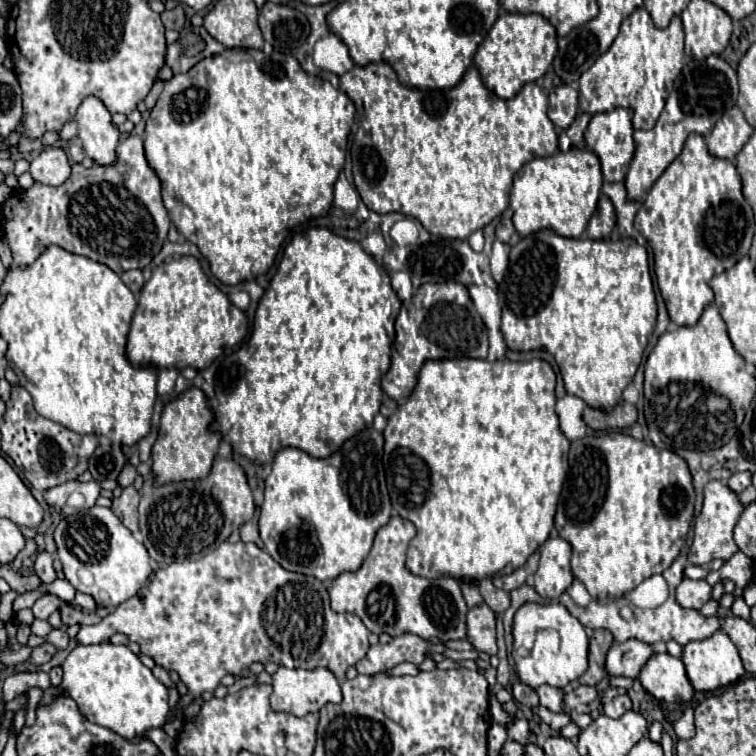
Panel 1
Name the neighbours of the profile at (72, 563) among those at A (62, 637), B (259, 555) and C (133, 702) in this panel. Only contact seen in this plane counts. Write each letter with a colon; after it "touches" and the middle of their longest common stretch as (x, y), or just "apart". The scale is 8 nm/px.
A: apart
B: touches (136, 592)
C: apart

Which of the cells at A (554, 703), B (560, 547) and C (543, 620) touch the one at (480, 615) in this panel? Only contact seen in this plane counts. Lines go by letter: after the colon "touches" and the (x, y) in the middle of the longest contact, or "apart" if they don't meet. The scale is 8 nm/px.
A: apart
B: apart
C: apart

